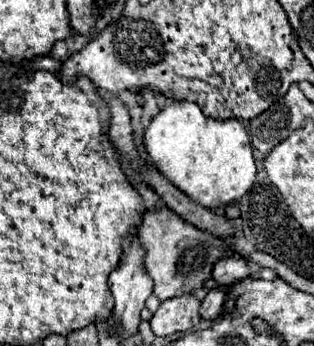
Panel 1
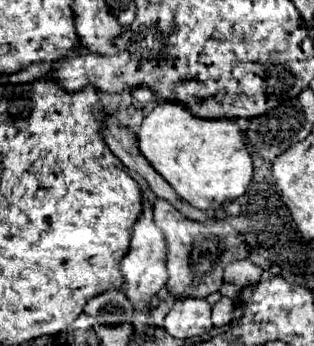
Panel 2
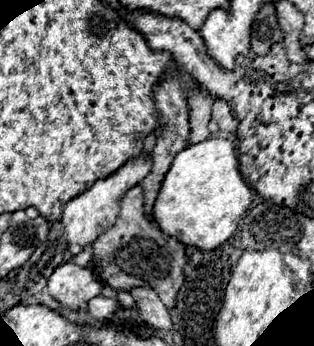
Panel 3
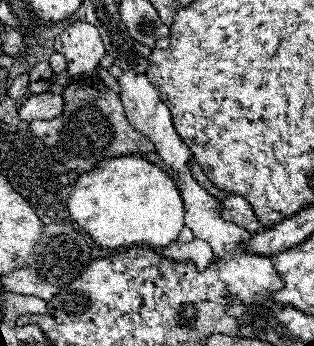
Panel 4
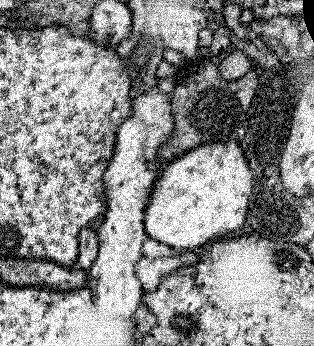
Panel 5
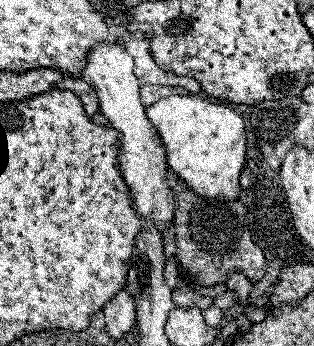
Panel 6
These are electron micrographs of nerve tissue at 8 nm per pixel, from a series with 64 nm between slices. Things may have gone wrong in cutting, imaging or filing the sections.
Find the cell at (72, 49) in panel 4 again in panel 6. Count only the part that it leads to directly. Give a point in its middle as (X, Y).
(186, 328)

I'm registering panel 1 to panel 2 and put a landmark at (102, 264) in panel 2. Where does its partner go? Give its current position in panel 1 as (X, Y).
(96, 274)

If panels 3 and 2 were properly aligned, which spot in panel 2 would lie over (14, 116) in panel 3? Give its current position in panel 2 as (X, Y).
(13, 246)

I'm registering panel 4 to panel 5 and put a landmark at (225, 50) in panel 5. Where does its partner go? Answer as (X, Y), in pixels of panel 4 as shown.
(45, 83)

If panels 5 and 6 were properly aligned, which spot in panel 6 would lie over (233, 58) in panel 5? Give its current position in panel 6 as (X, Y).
(241, 284)

